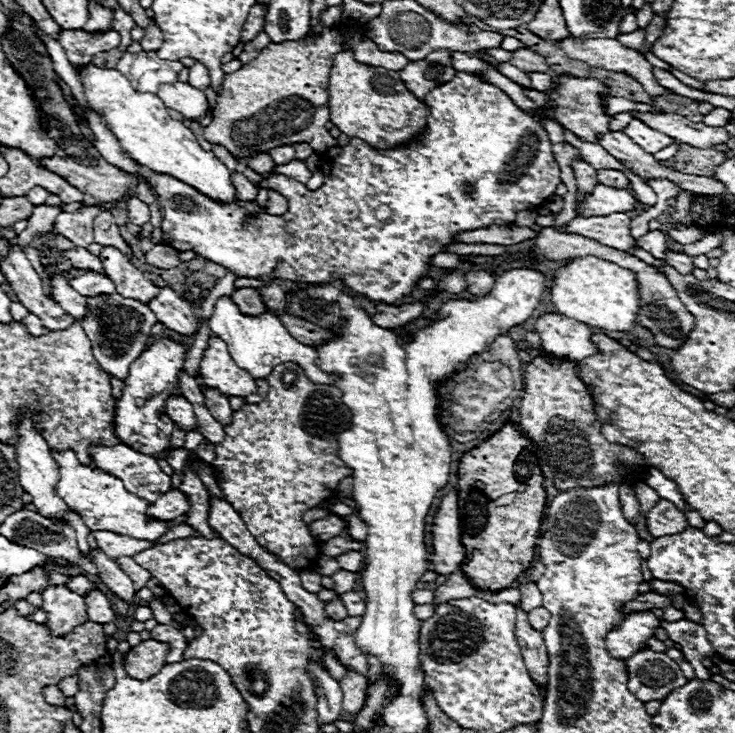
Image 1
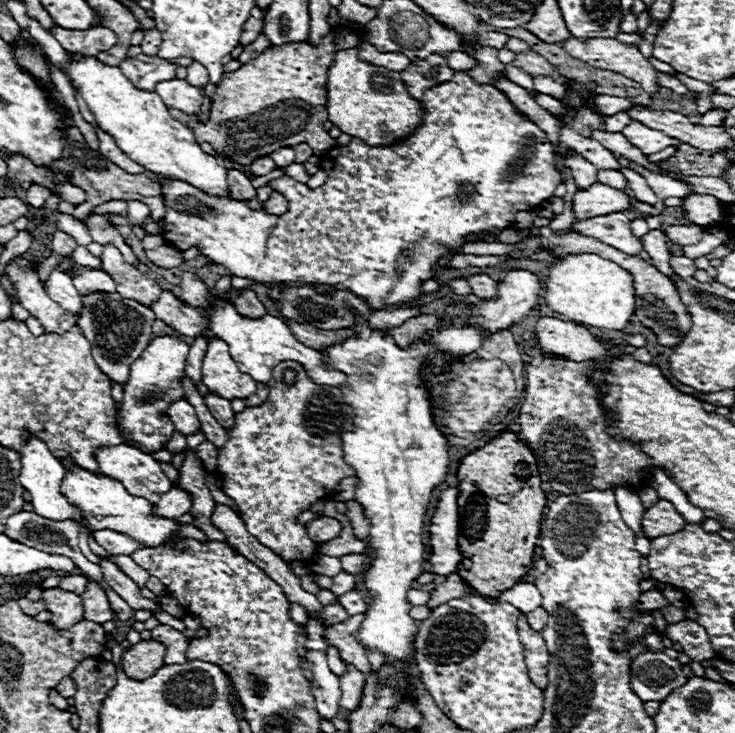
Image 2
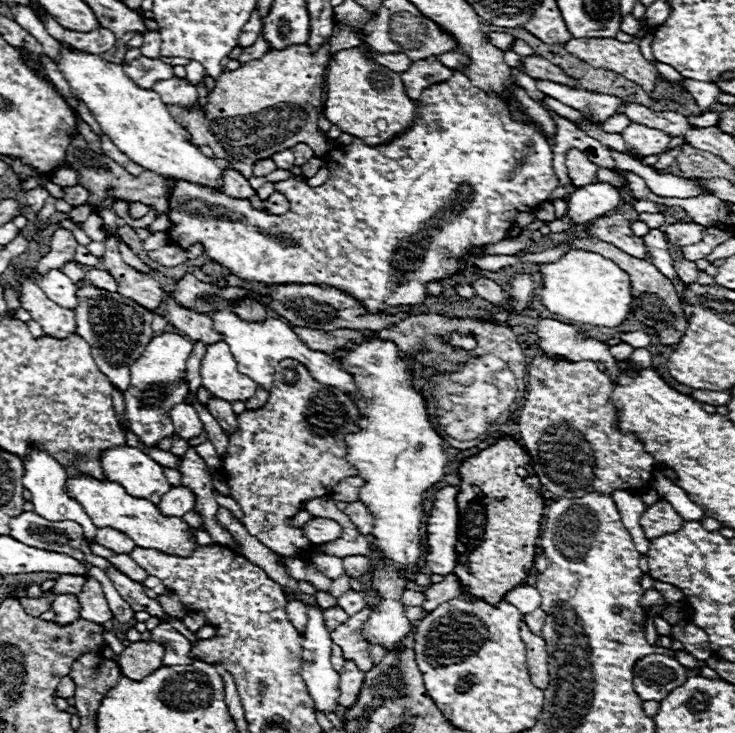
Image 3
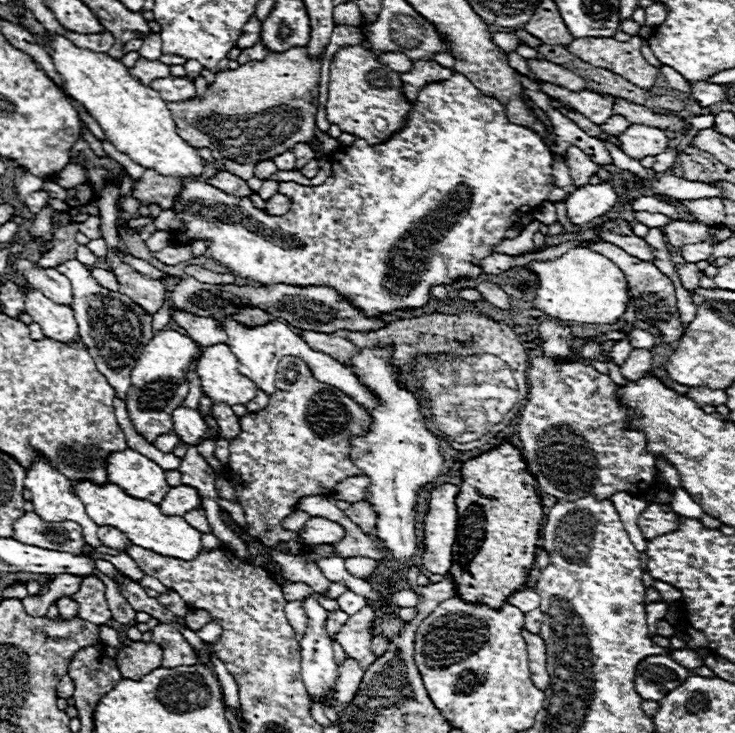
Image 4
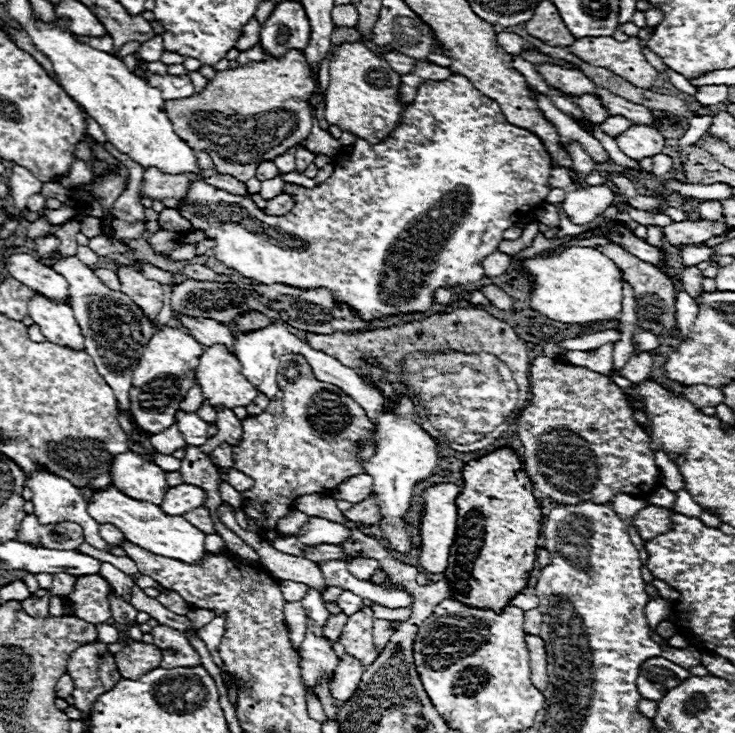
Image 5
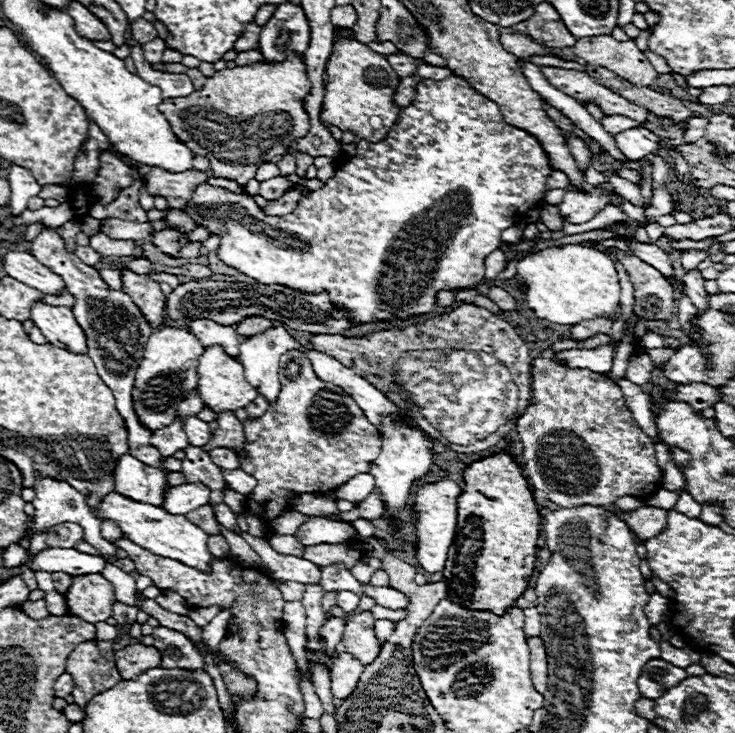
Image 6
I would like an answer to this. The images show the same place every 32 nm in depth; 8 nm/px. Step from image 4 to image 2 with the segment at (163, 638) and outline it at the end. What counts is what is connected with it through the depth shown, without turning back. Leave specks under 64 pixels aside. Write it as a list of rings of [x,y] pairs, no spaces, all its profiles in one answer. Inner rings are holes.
[[[158,624],[154,630],[152,630],[152,640],[156,642],[162,642],[166,644],[166,664],[182,664],[186,662],[186,648],[188,648],[188,638],[174,630],[172,626],[166,626],[166,624]]]

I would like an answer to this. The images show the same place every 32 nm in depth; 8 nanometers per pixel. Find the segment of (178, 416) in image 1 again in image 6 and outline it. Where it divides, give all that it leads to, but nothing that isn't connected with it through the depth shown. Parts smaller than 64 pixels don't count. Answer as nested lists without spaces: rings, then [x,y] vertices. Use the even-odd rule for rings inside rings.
[[[188,416],[182,420],[182,428],[186,432],[186,438],[188,438],[188,444],[190,446],[204,446],[208,444],[208,440],[212,438],[210,434],[210,424],[200,420],[198,416]]]

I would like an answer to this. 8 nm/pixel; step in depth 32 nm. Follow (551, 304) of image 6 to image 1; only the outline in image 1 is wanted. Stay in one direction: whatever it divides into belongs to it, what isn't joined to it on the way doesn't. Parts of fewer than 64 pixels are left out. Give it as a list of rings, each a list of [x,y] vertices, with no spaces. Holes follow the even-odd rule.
[[[596,256],[572,258],[566,266],[554,272],[550,282],[550,300],[552,306],[568,316],[576,318],[588,326],[612,332],[628,332],[636,324],[638,306],[640,306],[640,290],[634,272],[620,268],[614,262],[606,262]]]

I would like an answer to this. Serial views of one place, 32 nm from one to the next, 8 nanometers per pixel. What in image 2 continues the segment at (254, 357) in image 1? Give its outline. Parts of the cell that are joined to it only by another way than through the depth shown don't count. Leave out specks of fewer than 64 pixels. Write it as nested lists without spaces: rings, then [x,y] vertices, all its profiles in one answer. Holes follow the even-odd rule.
[[[220,300],[220,302],[216,302],[214,314],[210,316],[210,330],[228,344],[230,354],[236,360],[238,368],[242,368],[242,372],[250,374],[256,382],[268,384],[274,366],[278,366],[284,360],[294,360],[294,362],[302,364],[302,368],[308,372],[308,376],[316,384],[340,386],[346,380],[346,376],[342,372],[338,372],[338,370],[324,370],[322,368],[322,354],[318,350],[308,348],[302,342],[298,342],[294,338],[294,334],[286,328],[286,324],[280,318],[276,318],[276,316],[264,314],[262,318],[256,318],[256,320],[244,318],[244,316],[240,316],[236,312],[232,302]]]

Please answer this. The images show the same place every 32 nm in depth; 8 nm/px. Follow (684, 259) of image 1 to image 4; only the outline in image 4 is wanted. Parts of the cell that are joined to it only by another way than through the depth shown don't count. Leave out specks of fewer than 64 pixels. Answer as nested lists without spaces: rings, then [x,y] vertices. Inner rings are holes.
[[[682,262],[682,264],[678,264],[676,272],[678,272],[678,276],[680,276],[680,280],[682,280],[682,284],[684,284],[684,288],[686,288],[686,290],[690,290],[690,288],[696,288],[696,286],[698,286],[700,270],[696,268],[696,264]]]

